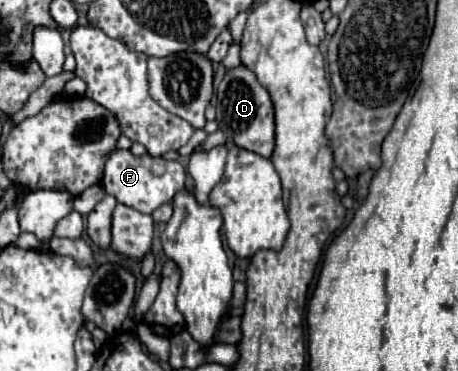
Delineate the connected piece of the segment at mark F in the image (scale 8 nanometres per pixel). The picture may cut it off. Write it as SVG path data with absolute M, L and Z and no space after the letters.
M124 149L110 151L106 155L106 161L104 161L104 177L102 177L102 185L104 185L106 193L114 195L118 199L118 203L134 207L140 213L152 213L160 205L168 203L178 191L184 189L186 169L182 167L180 161L166 161L166 173L164 175L152 175L150 173L152 163L156 163L156 159L150 155L136 157Z

